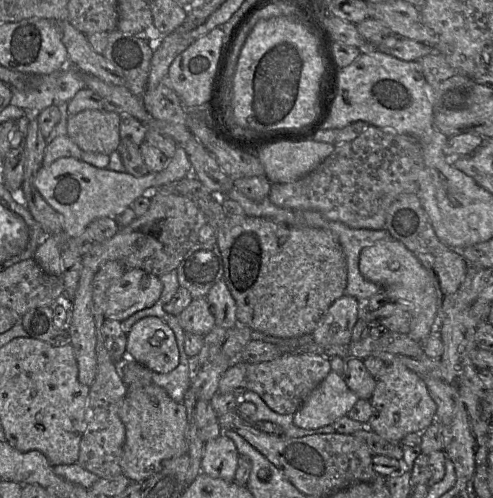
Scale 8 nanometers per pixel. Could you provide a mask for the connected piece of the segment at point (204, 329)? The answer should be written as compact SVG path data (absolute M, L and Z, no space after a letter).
M194 298L178 316L185 332L205 336L215 326L216 320L206 298Z

